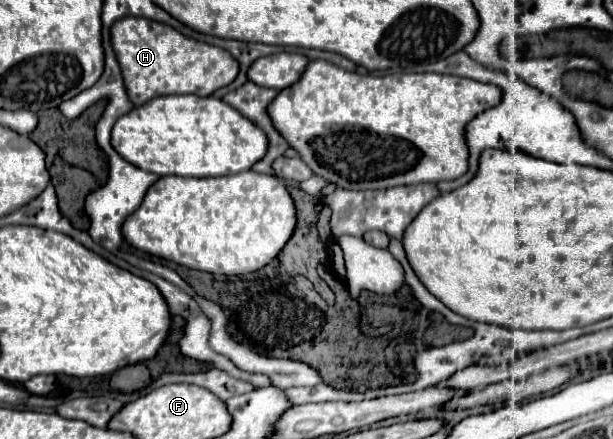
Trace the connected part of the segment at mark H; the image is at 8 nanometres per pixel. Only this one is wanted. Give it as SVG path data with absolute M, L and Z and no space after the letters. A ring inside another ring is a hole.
M126 17L116 21L110 33L122 67L122 77L126 81L126 91L134 105L144 105L154 97L174 93L192 93L202 97L212 95L216 89L230 85L240 73L240 63L226 49L186 37L170 25L158 21Z

